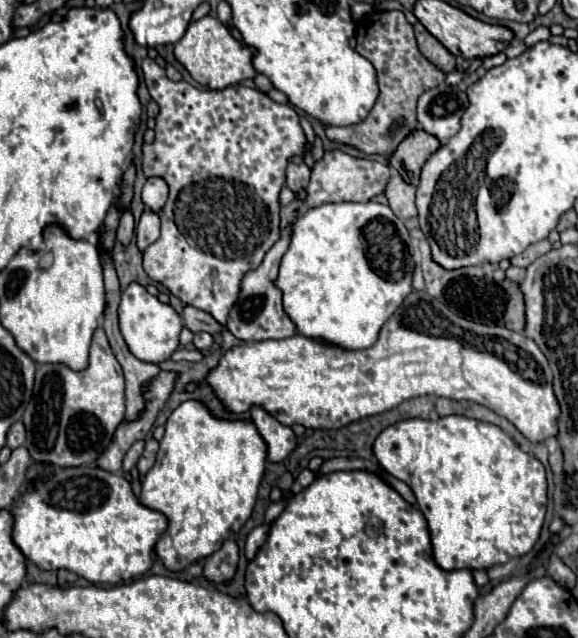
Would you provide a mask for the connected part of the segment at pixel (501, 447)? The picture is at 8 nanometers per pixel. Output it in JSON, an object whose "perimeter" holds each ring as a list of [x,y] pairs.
{"perimeter":[[[445,416],[445,420],[423,420],[423,418],[409,418],[409,420],[401,420],[393,426],[387,426],[373,442],[373,454],[379,460],[379,464],[395,478],[403,480],[415,494],[419,510],[425,514],[427,522],[429,522],[429,532],[431,532],[431,542],[433,542],[433,556],[437,566],[441,566],[443,570],[455,570],[455,568],[469,568],[469,570],[487,570],[495,564],[505,564],[509,558],[517,558],[527,554],[541,532],[543,520],[545,520],[545,506],[547,506],[547,480],[545,480],[545,468],[543,464],[535,458],[529,456],[527,452],[523,452],[499,426],[495,424],[487,424],[487,422],[479,422],[467,416]]]}

